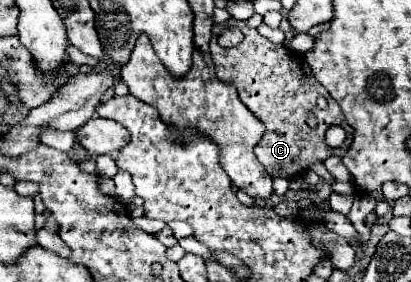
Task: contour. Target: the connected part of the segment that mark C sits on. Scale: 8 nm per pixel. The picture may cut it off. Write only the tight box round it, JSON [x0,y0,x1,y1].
[211,18,353,180]

